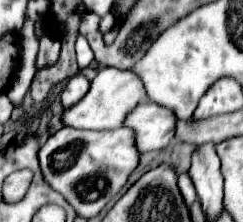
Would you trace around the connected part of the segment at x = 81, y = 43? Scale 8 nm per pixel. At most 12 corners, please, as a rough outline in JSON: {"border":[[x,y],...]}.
{"border":[[77,34],[77,62],[85,68],[93,60],[93,50],[83,34]]}

